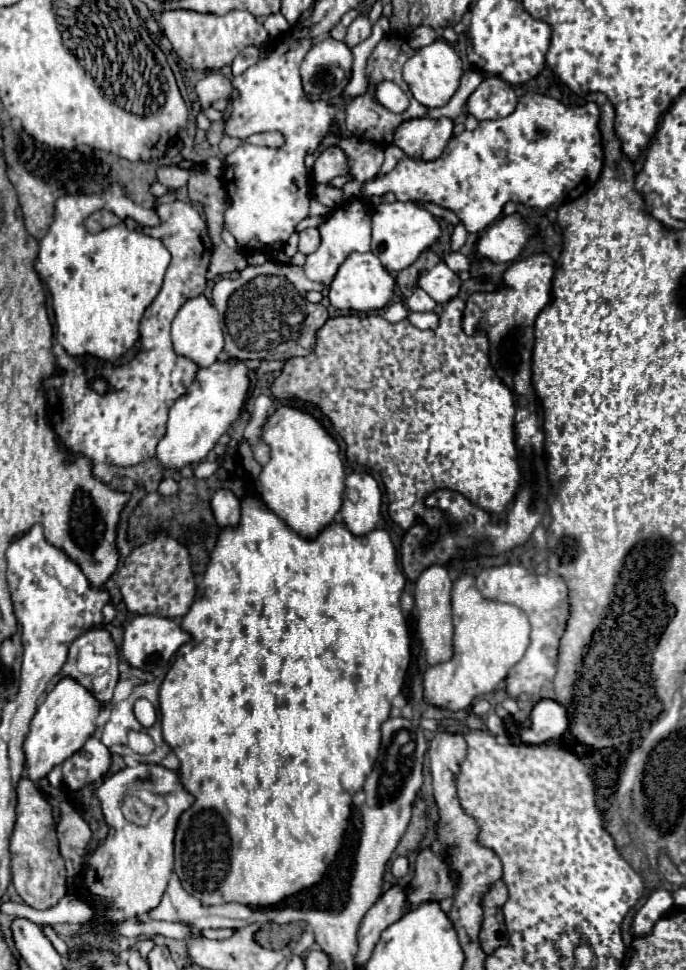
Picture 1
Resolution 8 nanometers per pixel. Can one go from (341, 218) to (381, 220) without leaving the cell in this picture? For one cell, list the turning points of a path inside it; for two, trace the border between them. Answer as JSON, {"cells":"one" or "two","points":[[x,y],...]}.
{"cells":"two","points":[[371,252],[371,220],[373,208]]}

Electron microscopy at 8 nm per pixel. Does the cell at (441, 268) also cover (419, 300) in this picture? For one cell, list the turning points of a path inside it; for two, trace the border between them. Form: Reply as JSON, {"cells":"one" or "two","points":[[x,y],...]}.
{"cells":"two","points":[[417,286],[426,291],[440,307]]}

